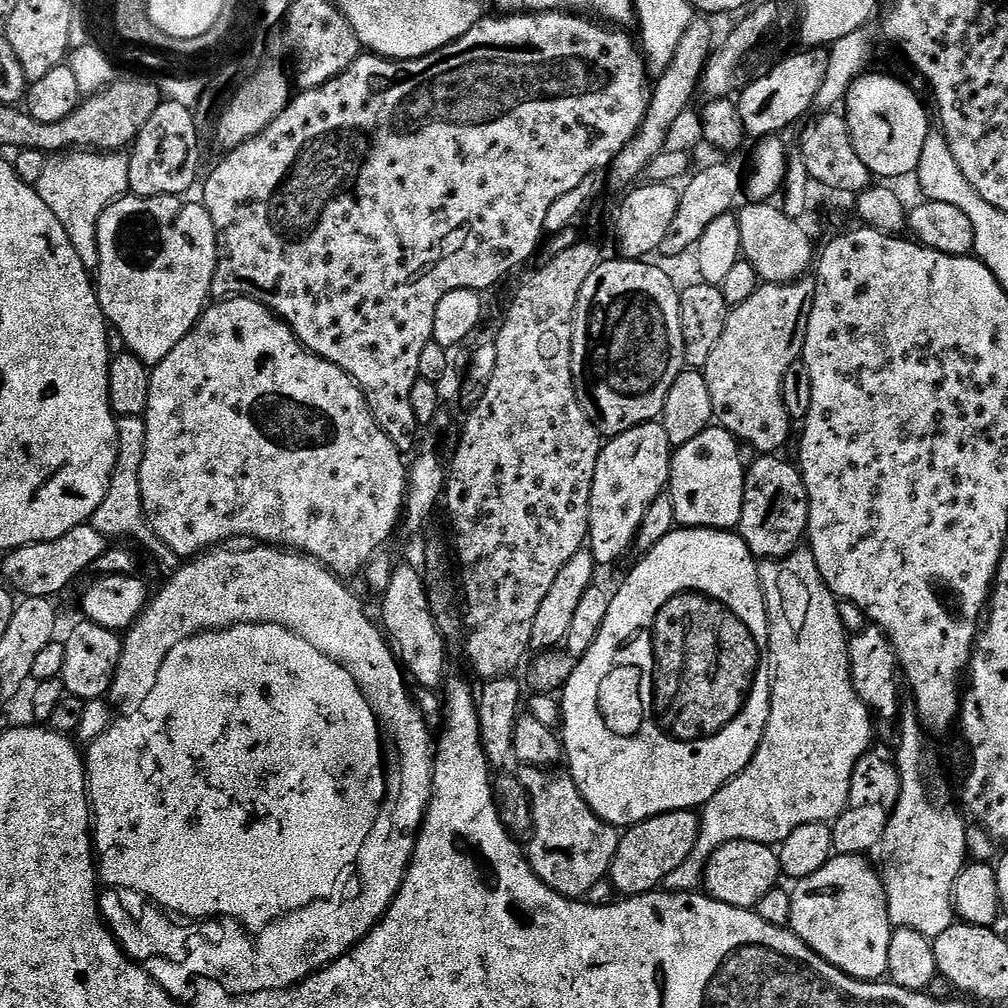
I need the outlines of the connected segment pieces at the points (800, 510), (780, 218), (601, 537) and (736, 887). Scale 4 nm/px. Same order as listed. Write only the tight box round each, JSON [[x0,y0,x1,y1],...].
[[738,454,808,561],[739,202,814,284],[588,422,674,565],[702,840,782,909]]

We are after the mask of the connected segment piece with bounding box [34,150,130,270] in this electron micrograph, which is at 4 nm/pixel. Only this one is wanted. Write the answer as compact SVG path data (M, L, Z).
M76 150L71 153L68 161L64 158L52 158L40 172L40 177L34 180L34 187L39 192L42 202L54 210L58 222L66 230L74 250L78 250L78 258L90 270L99 269L100 255L96 231L98 222L105 210L121 199L129 191L128 156L120 152L102 152L95 150Z

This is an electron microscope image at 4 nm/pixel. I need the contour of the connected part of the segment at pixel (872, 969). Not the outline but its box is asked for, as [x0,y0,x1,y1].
[790,854,894,982]

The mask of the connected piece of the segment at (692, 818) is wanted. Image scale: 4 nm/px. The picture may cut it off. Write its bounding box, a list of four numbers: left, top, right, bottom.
[610,811,701,897]

